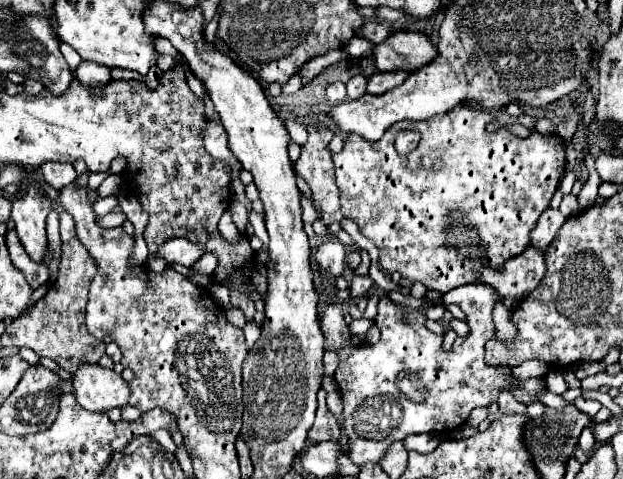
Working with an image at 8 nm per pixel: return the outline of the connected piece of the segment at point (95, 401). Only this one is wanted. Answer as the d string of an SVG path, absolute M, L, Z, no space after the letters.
M83 365L83 369L73 375L73 387L79 405L93 413L107 413L115 407L121 409L131 397L129 383L113 369L99 365Z

